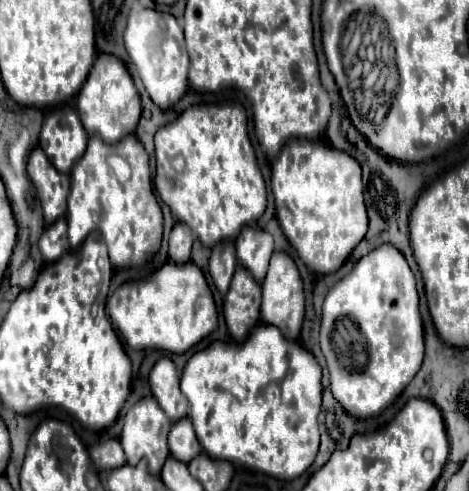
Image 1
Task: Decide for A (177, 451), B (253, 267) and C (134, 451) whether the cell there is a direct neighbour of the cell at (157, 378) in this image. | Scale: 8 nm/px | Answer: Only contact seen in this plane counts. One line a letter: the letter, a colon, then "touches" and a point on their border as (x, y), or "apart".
A: touches (179, 419)
B: apart
C: touches (161, 408)

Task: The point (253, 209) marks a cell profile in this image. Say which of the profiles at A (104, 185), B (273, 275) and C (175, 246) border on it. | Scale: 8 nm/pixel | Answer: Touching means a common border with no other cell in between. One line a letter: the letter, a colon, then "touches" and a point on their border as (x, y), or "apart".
A: touches (153, 186)
B: apart
C: touches (188, 227)

